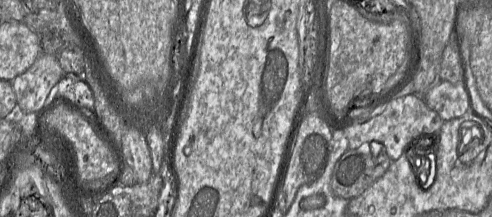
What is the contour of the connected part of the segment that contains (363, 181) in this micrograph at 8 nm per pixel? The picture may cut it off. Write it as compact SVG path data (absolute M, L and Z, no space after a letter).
M377 142L349 149L334 166L331 189L337 197L351 200L383 176L392 162Z

